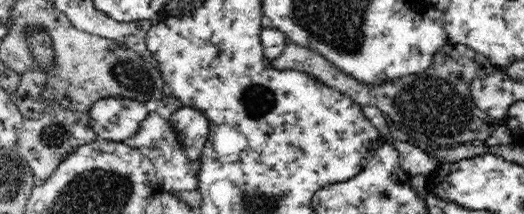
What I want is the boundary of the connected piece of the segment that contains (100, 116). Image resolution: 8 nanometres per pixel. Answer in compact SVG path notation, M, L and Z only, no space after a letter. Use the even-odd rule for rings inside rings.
M122 97L96 101L88 111L99 140L113 142L125 142L136 135L140 123L149 113L145 103Z

